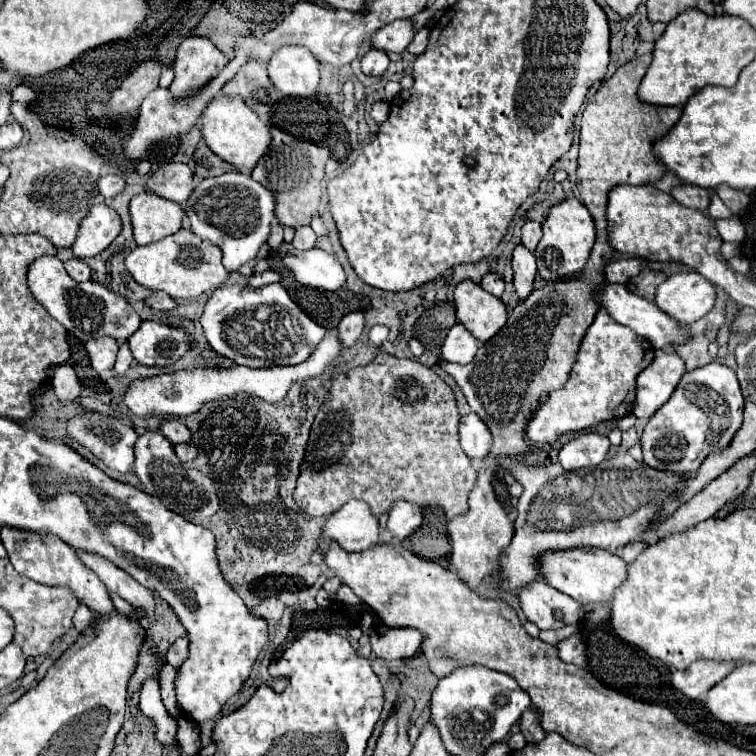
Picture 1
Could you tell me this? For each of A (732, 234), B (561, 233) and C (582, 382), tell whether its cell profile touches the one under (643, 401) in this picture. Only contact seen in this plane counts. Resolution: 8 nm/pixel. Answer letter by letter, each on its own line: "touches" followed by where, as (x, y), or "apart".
A: apart
B: apart
C: touches (636, 380)

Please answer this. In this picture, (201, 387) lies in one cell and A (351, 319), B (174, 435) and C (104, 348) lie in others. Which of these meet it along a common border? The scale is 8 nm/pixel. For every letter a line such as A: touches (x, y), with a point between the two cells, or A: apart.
A: touches (339, 339)
B: touches (172, 417)
C: apart

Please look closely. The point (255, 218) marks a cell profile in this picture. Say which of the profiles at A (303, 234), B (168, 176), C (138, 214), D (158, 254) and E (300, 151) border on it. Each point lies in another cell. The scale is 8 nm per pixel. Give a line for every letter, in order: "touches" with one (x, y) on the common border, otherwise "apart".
A: apart
B: touches (190, 193)
C: touches (184, 212)
D: touches (211, 243)
E: touches (269, 191)

